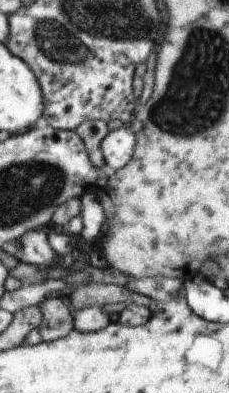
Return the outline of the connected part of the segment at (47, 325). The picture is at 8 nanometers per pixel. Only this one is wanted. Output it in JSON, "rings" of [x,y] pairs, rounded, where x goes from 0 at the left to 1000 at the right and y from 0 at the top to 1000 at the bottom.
{"rings":[[[201,758],[175,771],[188,817],[170,832],[183,868],[245,868],[328,840],[328,799],[301,766],[275,758]]]}

